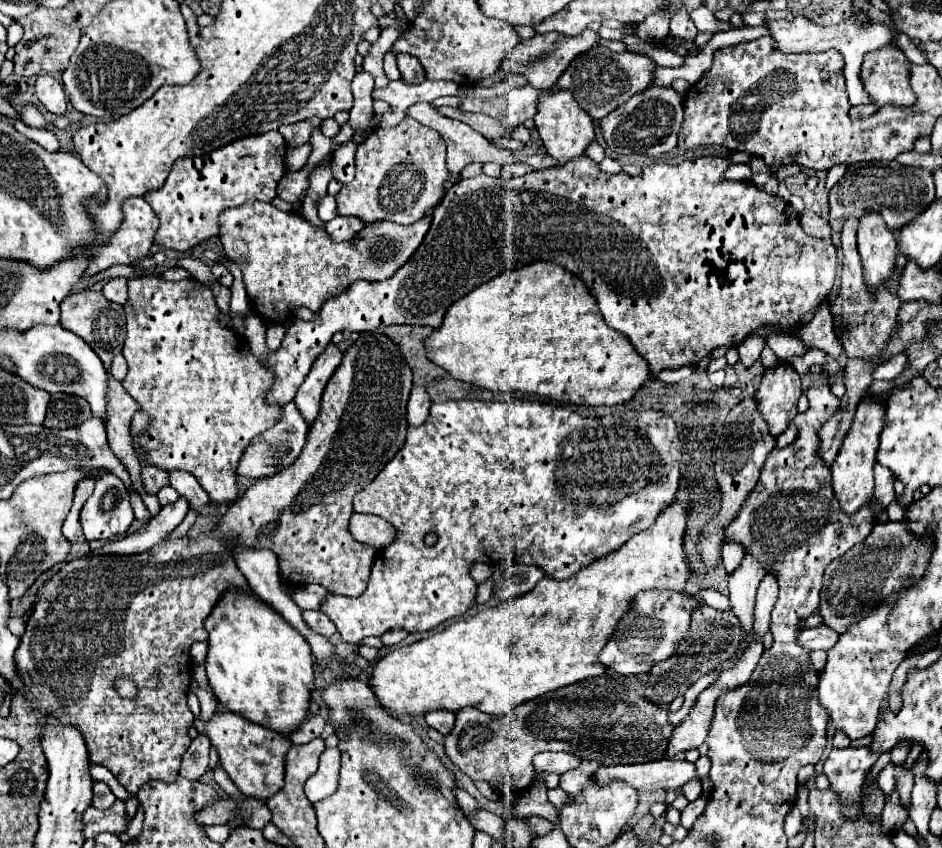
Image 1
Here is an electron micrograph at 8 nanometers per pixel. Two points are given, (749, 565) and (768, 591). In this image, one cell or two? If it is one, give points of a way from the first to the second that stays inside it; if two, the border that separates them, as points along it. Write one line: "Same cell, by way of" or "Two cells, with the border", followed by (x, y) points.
Two cells, with the border (753, 633), (755, 619), (754, 609), (757, 590), (759, 584), (762, 582), (762, 579), (768, 573)

